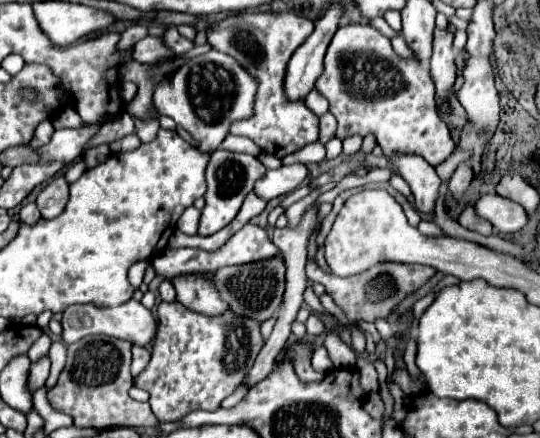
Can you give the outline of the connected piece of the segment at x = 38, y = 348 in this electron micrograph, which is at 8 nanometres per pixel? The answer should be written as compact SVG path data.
M44 333L34 345L32 345L32 349L28 351L28 357L30 357L30 361L36 361L38 357L42 357L42 355L46 355L48 353L48 349L50 349L50 343L52 343L52 339Z

